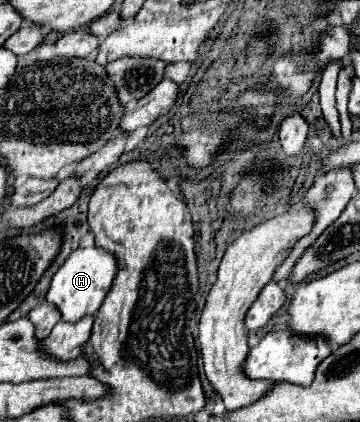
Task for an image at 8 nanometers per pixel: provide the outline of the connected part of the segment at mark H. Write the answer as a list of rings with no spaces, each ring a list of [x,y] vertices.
[[[96,245],[78,247],[68,255],[68,259],[52,277],[46,301],[58,307],[64,321],[78,321],[84,315],[94,315],[100,309],[100,303],[104,301],[104,295],[108,295],[114,277],[116,277],[116,257],[110,251],[104,251],[102,247]]]

